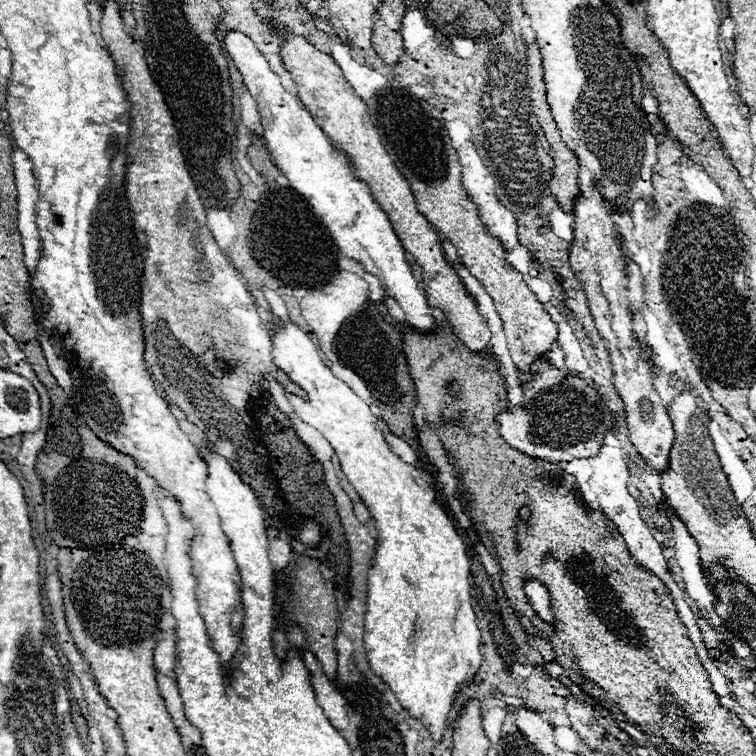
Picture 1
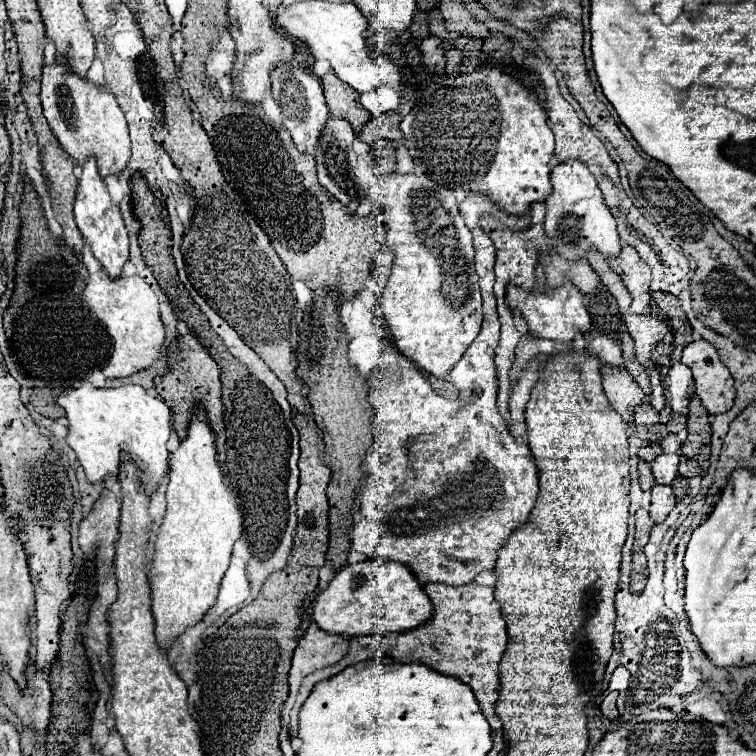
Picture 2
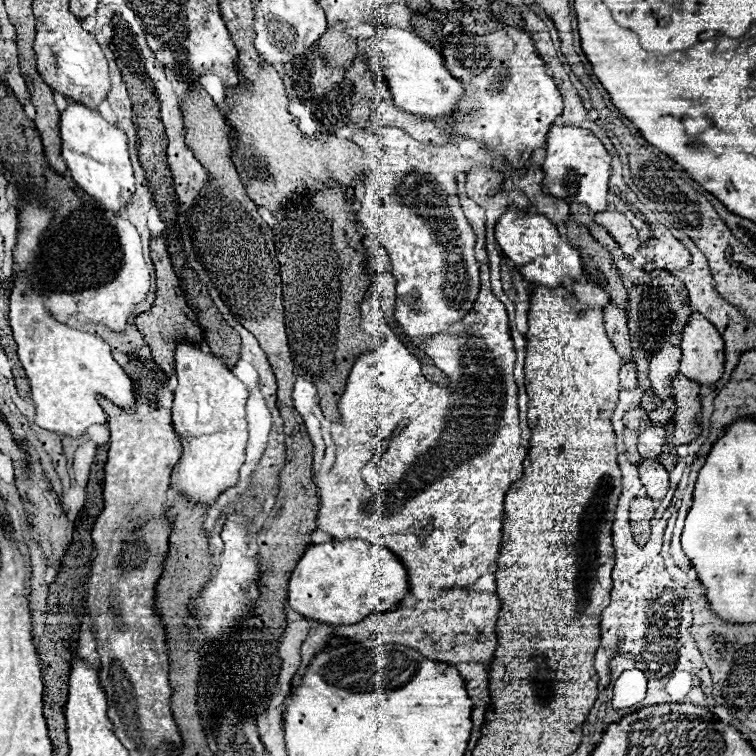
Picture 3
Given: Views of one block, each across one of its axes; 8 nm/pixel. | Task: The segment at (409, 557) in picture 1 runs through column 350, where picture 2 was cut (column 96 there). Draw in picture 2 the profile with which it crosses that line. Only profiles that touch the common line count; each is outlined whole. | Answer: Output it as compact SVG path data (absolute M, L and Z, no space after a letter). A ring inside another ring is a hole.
M84 382L80 388L68 388L56 400L64 408L70 422L66 442L78 454L88 482L98 484L110 476L118 476L120 452L126 452L140 468L140 482L146 490L146 496L152 498L162 478L170 470L170 450L166 444L172 434L172 414L168 406L162 400L152 398L138 384L120 388L92 388L88 382Z

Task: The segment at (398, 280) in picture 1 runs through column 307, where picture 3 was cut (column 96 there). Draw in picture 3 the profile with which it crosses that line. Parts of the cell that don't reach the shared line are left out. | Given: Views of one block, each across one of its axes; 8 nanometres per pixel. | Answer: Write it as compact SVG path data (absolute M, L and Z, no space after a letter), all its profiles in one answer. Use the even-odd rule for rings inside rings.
M68 98L68 106L60 114L60 136L62 156L72 172L74 182L88 196L98 200L104 210L118 212L124 204L128 204L134 192L134 170L128 154L128 136L124 130L106 122L98 110Z

